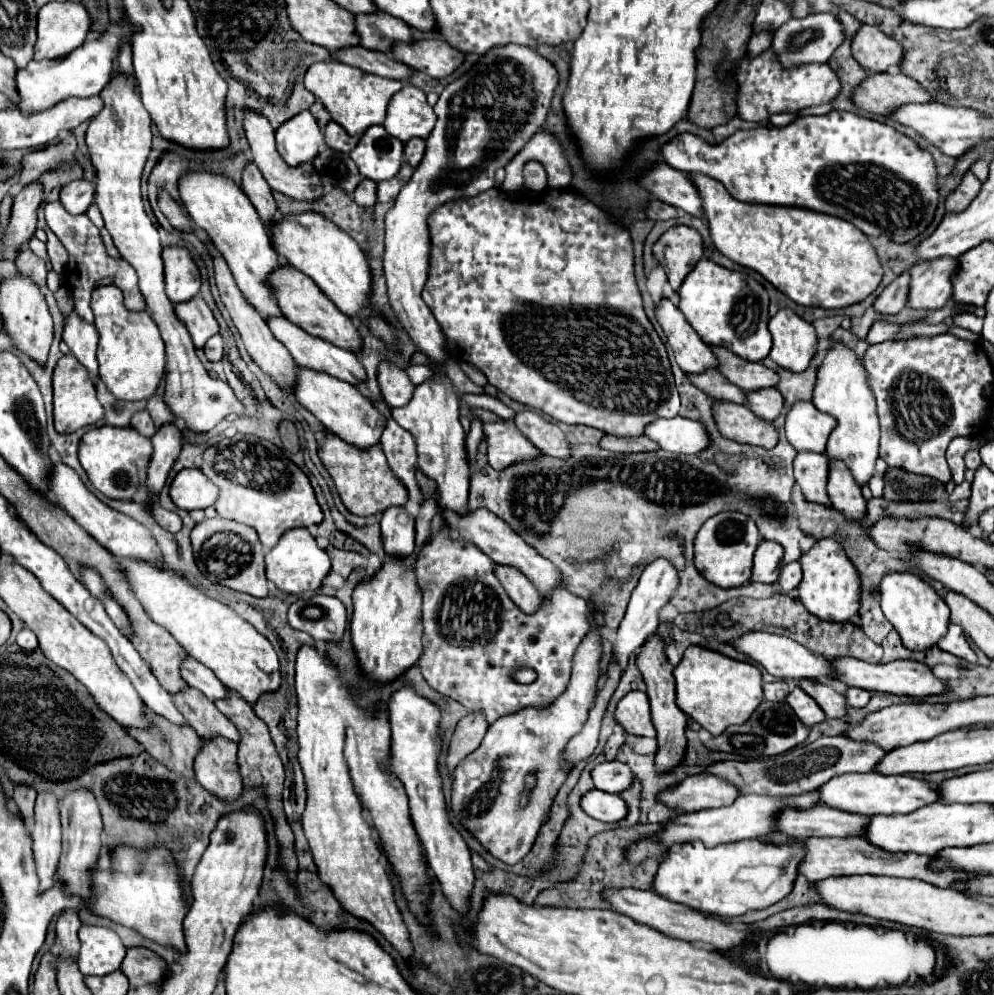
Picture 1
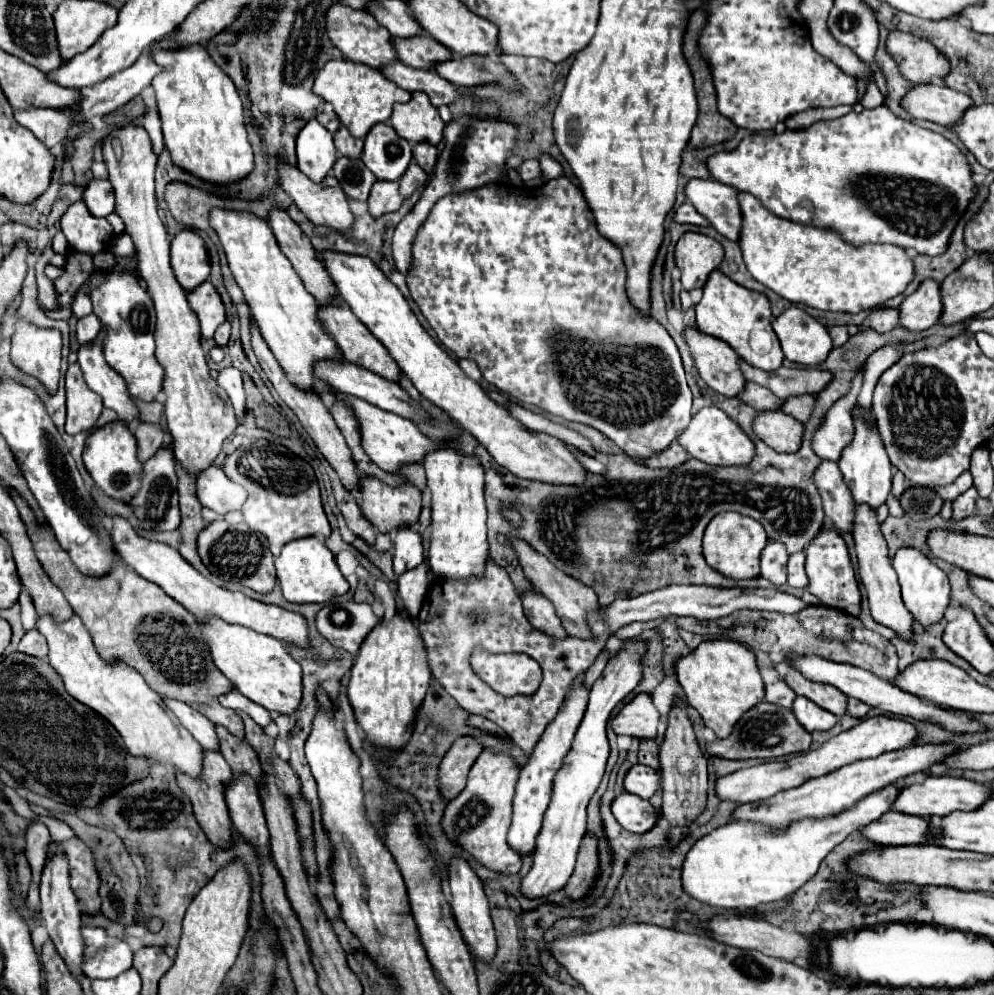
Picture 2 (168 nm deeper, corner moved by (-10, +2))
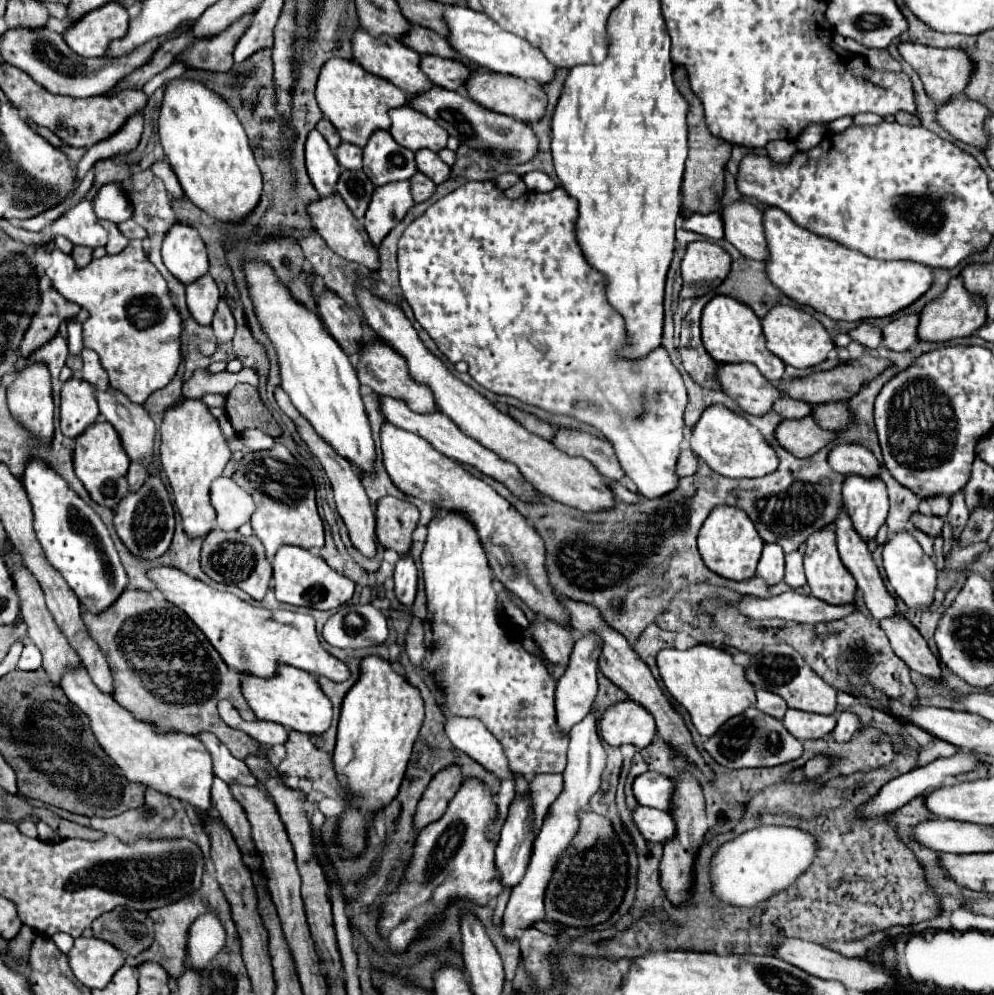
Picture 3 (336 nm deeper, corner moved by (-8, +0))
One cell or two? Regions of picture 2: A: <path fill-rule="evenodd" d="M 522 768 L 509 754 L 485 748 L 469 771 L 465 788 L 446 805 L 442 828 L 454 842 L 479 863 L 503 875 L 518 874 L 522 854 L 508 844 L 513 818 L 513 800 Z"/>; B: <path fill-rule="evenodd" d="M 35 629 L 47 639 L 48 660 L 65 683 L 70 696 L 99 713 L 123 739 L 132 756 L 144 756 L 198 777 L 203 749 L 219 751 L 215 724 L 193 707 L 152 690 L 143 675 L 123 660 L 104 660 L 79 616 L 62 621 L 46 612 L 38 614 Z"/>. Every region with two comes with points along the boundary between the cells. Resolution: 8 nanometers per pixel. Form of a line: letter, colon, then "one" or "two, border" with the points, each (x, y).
A: one
B: two, border (160, 696), (164, 705), (203, 748)

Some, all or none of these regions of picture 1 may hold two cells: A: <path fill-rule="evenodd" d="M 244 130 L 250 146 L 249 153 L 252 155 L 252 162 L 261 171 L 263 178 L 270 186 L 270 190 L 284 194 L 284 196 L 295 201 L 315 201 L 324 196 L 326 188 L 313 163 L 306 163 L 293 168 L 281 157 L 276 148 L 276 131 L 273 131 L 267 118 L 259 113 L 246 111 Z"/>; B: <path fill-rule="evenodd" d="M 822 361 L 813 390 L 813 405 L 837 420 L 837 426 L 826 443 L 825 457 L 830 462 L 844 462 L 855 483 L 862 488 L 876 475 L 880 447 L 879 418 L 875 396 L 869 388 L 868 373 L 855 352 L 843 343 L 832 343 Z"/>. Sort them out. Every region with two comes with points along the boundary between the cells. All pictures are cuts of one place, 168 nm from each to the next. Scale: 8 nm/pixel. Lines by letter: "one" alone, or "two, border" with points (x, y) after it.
A: one
B: one

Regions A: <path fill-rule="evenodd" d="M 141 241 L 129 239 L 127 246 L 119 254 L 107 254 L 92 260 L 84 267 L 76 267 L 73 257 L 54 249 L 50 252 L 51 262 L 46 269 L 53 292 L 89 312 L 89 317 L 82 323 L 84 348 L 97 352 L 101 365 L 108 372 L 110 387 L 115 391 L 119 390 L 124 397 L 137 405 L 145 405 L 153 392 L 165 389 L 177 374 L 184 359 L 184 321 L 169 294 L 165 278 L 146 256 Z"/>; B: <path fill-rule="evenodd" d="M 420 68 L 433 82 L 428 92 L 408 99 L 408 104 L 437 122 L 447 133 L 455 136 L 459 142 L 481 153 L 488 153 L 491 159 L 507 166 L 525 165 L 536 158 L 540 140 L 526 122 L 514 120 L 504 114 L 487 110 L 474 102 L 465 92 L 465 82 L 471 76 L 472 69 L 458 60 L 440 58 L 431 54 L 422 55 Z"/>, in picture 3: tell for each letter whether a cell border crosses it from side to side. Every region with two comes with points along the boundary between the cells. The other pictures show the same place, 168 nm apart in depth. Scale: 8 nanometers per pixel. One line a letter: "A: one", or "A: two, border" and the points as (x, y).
A: one
B: two, border (433, 85), (439, 85), (453, 91), (462, 90), (464, 92)

